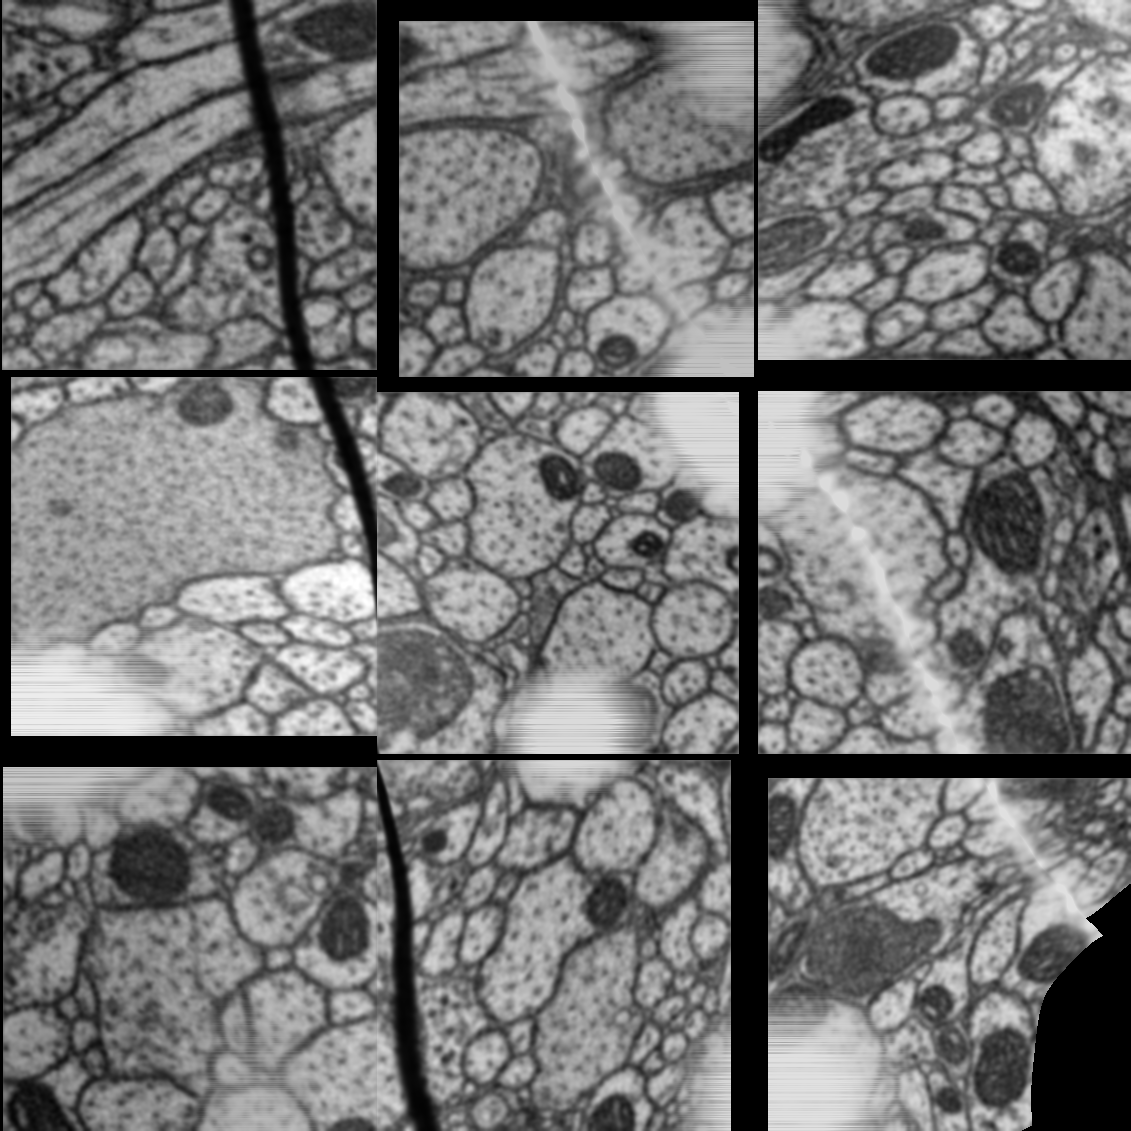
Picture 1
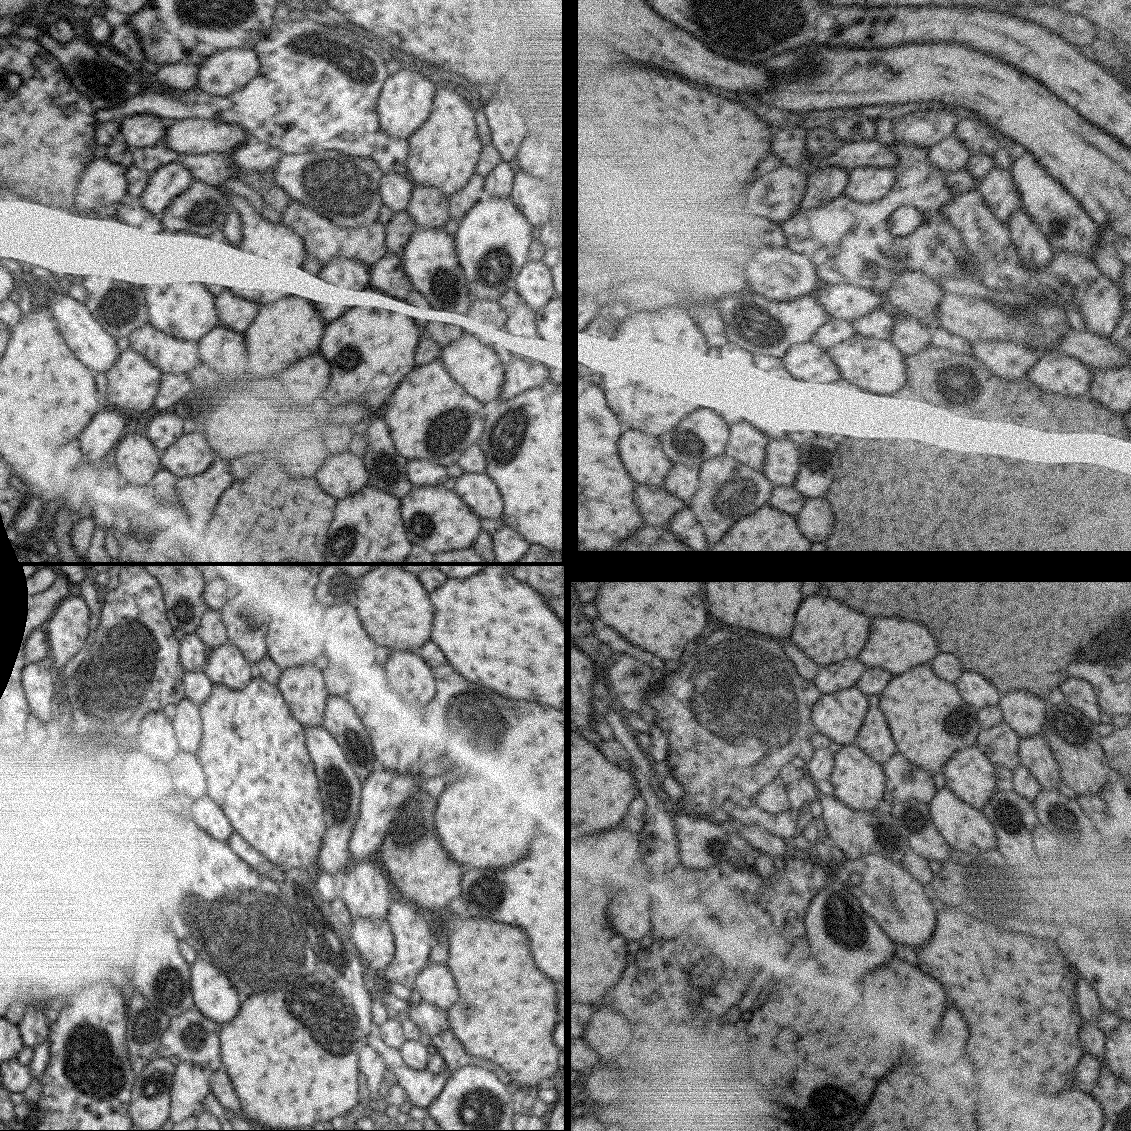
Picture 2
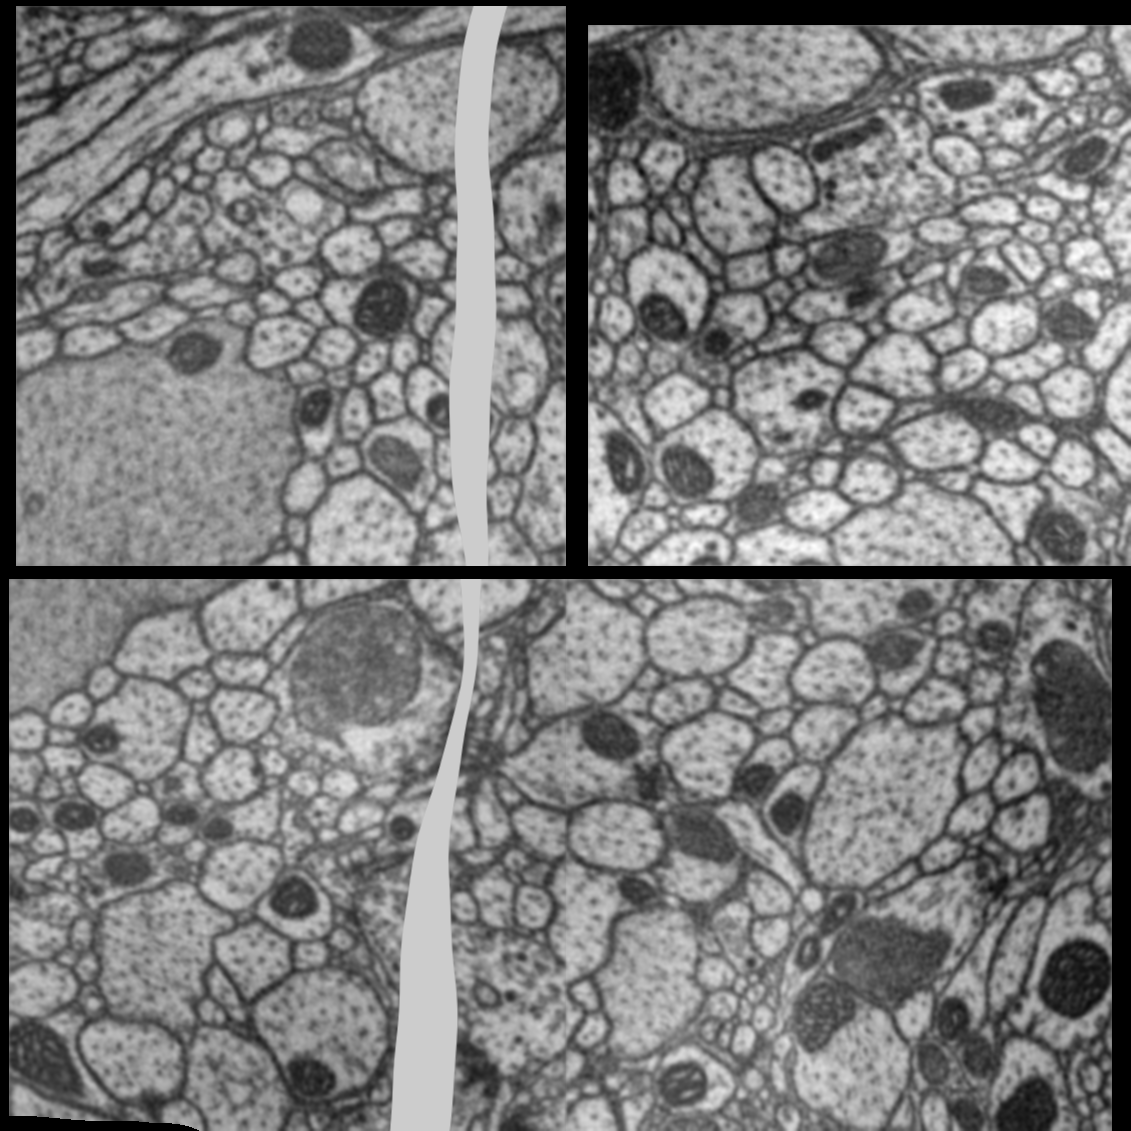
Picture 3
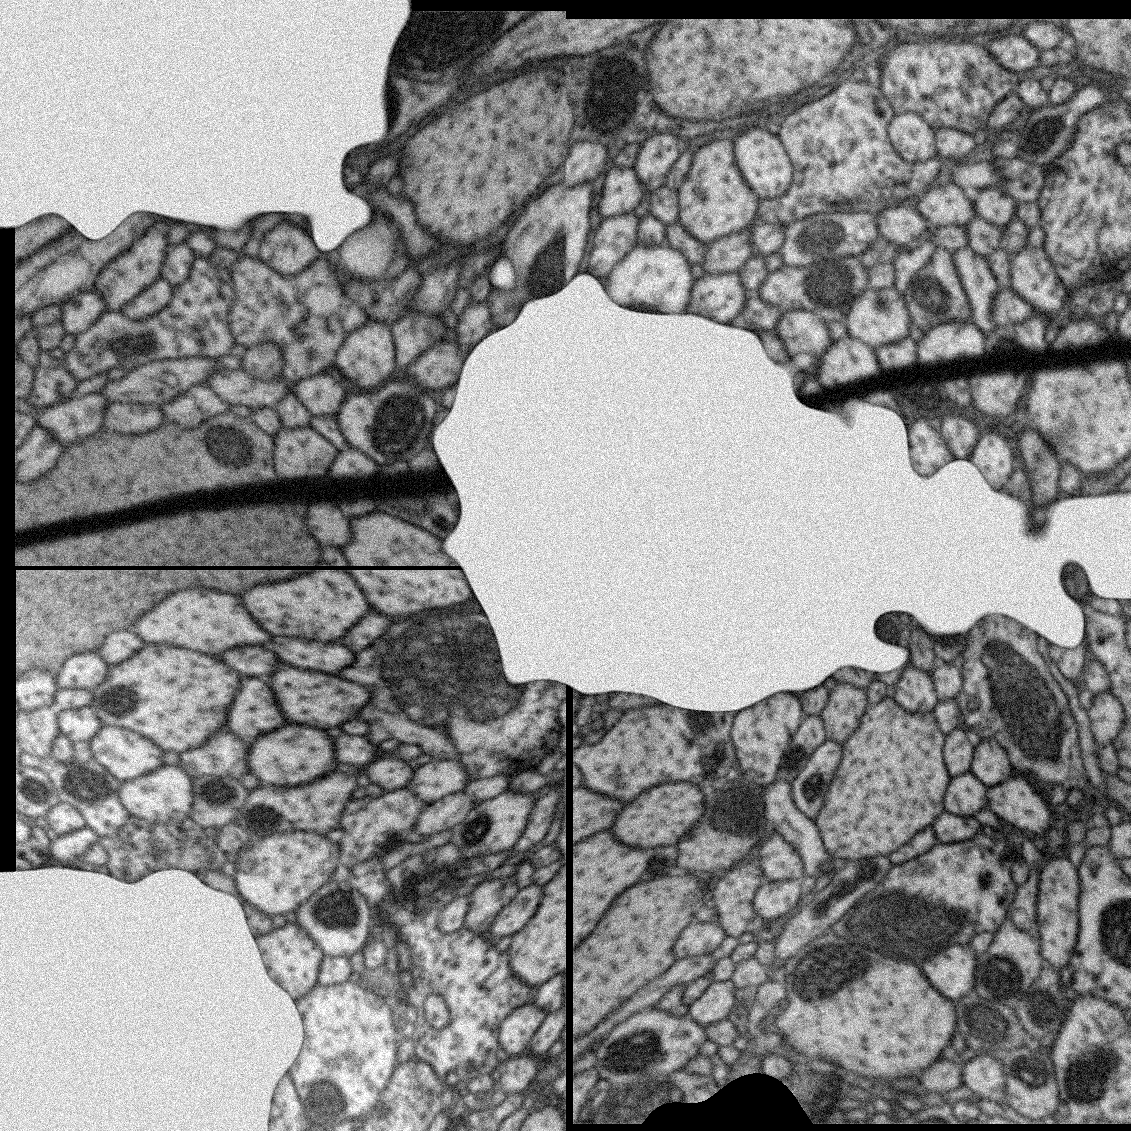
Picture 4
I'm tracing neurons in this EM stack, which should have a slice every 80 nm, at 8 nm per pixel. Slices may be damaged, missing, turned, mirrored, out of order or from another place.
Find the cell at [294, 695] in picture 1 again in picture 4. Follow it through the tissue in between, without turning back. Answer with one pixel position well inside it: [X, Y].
[259, 716]

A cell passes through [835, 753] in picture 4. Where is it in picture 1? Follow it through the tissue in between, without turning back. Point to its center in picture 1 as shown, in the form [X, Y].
[775, 817]

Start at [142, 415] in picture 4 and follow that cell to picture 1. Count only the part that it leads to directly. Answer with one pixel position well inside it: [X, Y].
[96, 386]

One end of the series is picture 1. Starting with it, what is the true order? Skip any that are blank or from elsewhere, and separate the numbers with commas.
1, 2, 3, 4

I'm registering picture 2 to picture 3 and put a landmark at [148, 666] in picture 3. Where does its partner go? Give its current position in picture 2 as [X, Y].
[913, 657]

